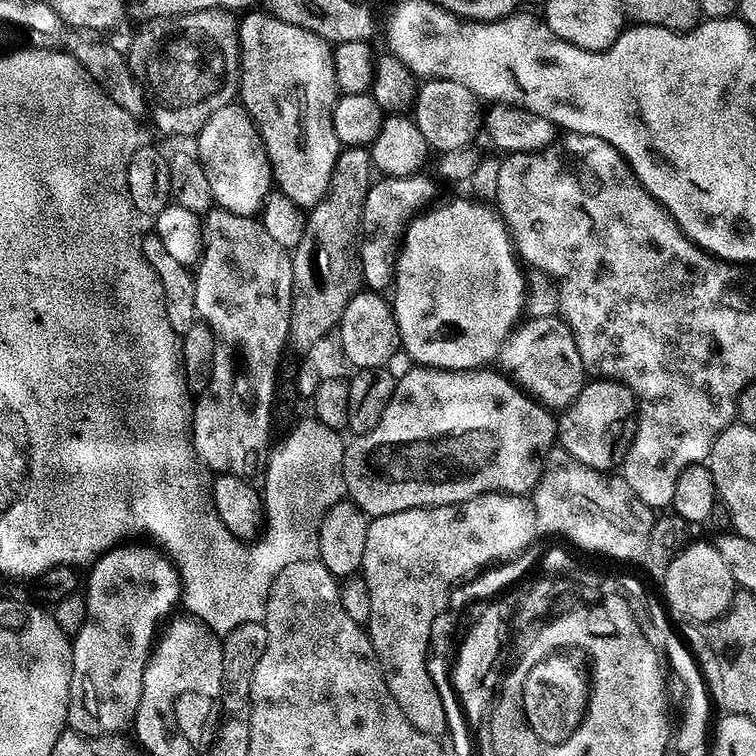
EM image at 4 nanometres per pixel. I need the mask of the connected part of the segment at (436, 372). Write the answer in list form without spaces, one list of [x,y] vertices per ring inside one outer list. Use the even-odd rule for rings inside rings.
[[[413,366],[410,374],[406,374],[406,378],[396,382],[394,394],[390,398],[386,410],[382,410],[382,418],[378,418],[378,426],[374,426],[374,430],[369,432],[359,433],[355,438],[347,441],[344,450],[344,491],[347,499],[351,500],[353,504],[357,504],[364,511],[365,516],[375,518],[415,508],[437,508],[443,504],[457,504],[487,492],[509,492],[512,496],[531,493],[540,481],[540,475],[544,472],[544,461],[557,439],[557,421],[549,409],[517,388],[507,376],[496,370],[488,371],[492,370],[452,372],[449,368]]]

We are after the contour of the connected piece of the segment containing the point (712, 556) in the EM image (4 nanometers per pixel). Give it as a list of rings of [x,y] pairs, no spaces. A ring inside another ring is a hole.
[[[704,540],[698,541],[697,544],[688,542],[680,548],[664,574],[662,587],[664,587],[664,596],[668,599],[667,611],[681,616],[681,621],[693,624],[709,624],[712,620],[717,620],[719,616],[723,616],[728,611],[728,607],[732,605],[732,600],[738,591],[738,585],[730,574],[730,566],[726,566],[722,554],[718,554],[715,543],[708,541],[707,544]]]

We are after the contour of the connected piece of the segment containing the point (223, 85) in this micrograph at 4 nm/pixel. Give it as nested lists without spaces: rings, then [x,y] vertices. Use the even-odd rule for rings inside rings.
[[[211,8],[210,10],[198,10],[194,14],[186,14],[185,16],[177,16],[174,20],[162,20],[151,25],[152,29],[144,28],[132,40],[132,45],[126,48],[126,59],[130,70],[136,75],[136,81],[139,82],[144,90],[147,107],[152,112],[152,120],[170,136],[189,136],[195,137],[202,130],[202,126],[206,126],[206,122],[210,118],[210,114],[214,114],[214,110],[222,110],[222,106],[233,103],[237,99],[240,91],[240,25],[237,17],[229,9]]]

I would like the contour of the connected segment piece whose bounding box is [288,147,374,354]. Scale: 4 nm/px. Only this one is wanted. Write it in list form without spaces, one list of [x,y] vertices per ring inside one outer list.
[[[345,147],[336,159],[328,193],[307,213],[302,242],[292,253],[292,313],[288,343],[296,352],[308,354],[312,347],[339,325],[350,298],[361,291],[360,219],[368,185],[373,183],[372,154],[368,148]]]

